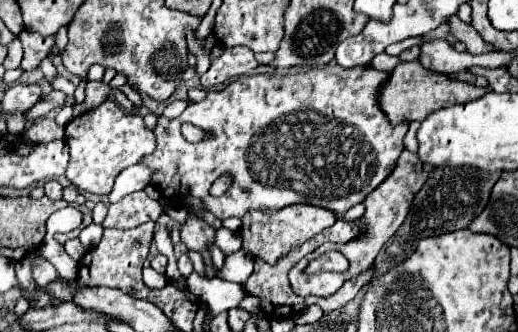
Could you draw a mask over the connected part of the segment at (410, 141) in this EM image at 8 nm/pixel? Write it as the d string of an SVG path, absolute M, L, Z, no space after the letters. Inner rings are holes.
M410 123L408 133L406 133L406 137L404 137L404 145L406 145L406 149L412 151L412 153L416 153L416 149L418 149L418 141L416 141L416 131L418 131L418 127L420 127L420 123Z

